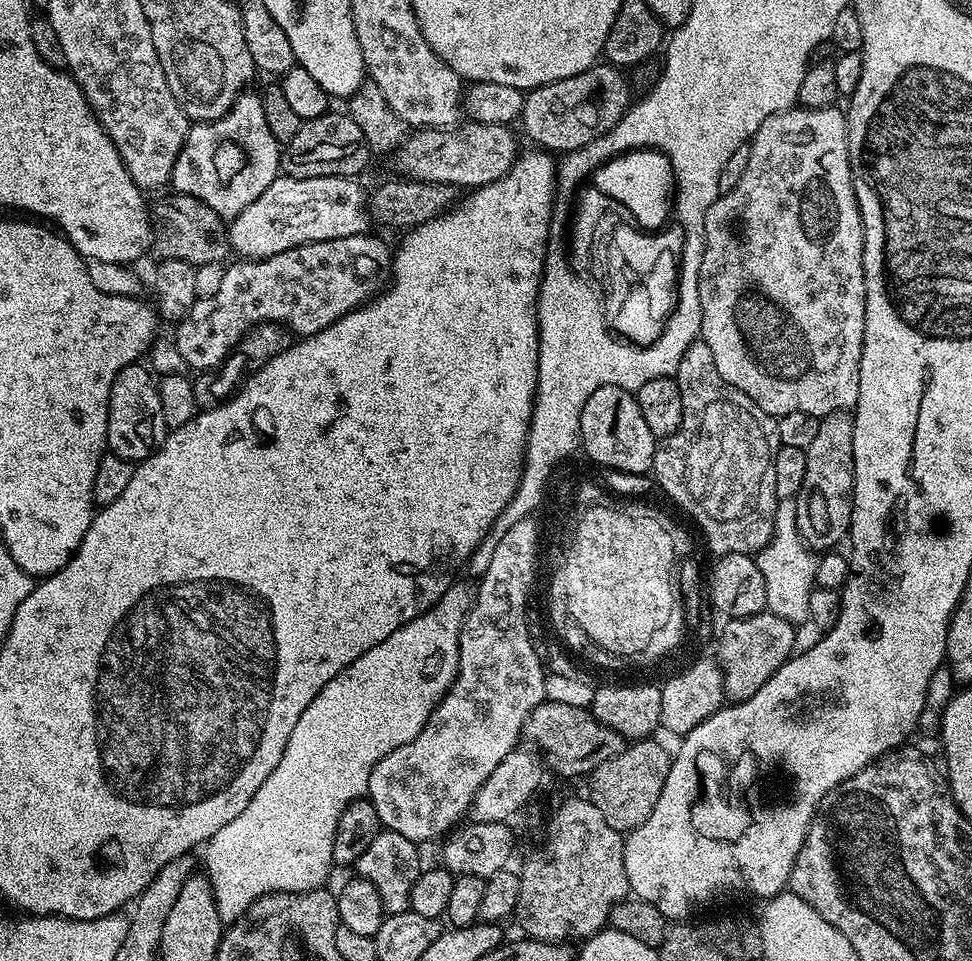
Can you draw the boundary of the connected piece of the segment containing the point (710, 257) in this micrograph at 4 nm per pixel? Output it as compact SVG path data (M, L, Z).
M793 106L787 108L784 112L779 112L770 118L766 118L766 122L762 122L762 126L758 126L758 130L752 135L750 141L750 162L746 166L746 174L742 174L742 179L738 181L738 186L734 186L732 192L725 192L714 201L710 206L710 210L706 210L706 218L704 219L704 253L702 254L700 273L698 274L698 298L700 299L699 339L704 340L706 346L710 346L710 354L714 354L714 366L718 366L718 374L722 374L722 378L726 378L726 382L730 382L730 386L742 390L742 394L746 394L746 398L750 398L758 406L762 406L762 410L766 410L766 414L770 414L774 418L779 418L786 414L794 414L795 412L823 418L830 415L832 412L846 412L855 409L856 403L858 402L860 363L862 362L862 346L864 345L864 331L866 330L864 227L862 226L860 207L856 201L854 186L852 185L852 167L848 161L848 117L841 109L840 112L838 109L839 107L836 106L830 108L805 108L803 106Z

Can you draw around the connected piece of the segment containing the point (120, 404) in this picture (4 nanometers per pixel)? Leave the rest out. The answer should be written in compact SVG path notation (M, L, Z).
M143 363L127 364L112 379L112 389L106 413L106 448L111 455L139 462L153 456L164 444L170 429L163 417L158 380Z

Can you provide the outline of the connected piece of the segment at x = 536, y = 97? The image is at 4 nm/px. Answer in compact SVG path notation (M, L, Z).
M597 62L582 70L582 74L574 74L574 78L562 78L531 89L524 97L519 127L524 127L525 134L536 143L533 145L549 153L577 152L608 133L633 103L634 95L624 76L627 75L621 69Z

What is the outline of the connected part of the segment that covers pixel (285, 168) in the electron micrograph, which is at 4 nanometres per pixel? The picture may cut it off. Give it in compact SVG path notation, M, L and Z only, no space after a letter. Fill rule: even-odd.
M329 110L318 118L305 120L301 123L298 134L294 134L294 138L287 140L280 153L280 167L283 175L293 176L294 178L322 178L323 176L356 178L361 175L359 172L367 166L368 156L370 157L366 134L362 134L362 130L358 130L358 122L354 122L351 116L343 111L340 112Z

